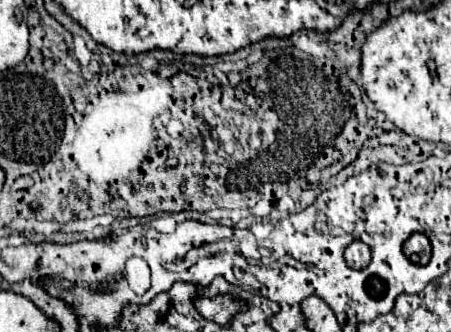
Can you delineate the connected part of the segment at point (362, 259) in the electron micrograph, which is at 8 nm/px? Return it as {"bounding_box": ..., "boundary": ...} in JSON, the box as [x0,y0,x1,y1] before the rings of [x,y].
{"bounding_box":[345,240,371,270],"boundary":[[[355,240],[347,246],[345,250],[345,262],[349,268],[355,268],[355,270],[361,270],[365,268],[369,262],[371,262],[371,250],[367,244],[363,244],[361,240]]]}

